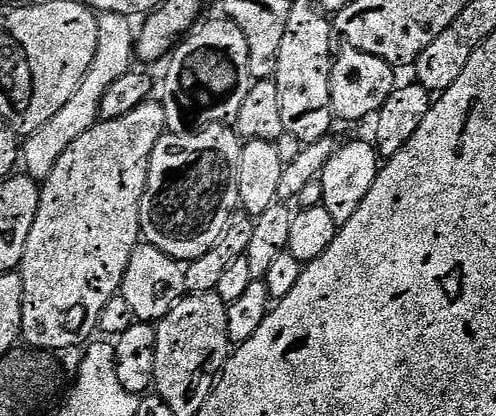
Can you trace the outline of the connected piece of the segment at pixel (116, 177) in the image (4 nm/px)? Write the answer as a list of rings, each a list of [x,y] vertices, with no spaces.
[[[155,101],[143,102],[139,107],[133,108],[128,115],[121,116],[119,119],[97,121],[88,131],[77,137],[77,140],[70,144],[65,152],[62,152],[60,159],[53,165],[52,171],[42,179],[37,216],[33,222],[33,228],[29,228],[29,240],[25,246],[25,256],[17,271],[23,281],[23,333],[21,338],[28,347],[34,348],[36,351],[71,350],[74,346],[80,345],[79,347],[82,347],[84,344],[90,343],[99,328],[101,308],[105,308],[105,304],[109,304],[109,300],[120,293],[123,277],[129,268],[129,260],[133,256],[135,247],[140,245],[141,242],[139,209],[141,208],[141,196],[145,192],[145,180],[149,172],[151,153],[157,144],[157,140],[168,129],[167,114],[163,111],[162,104]]]

